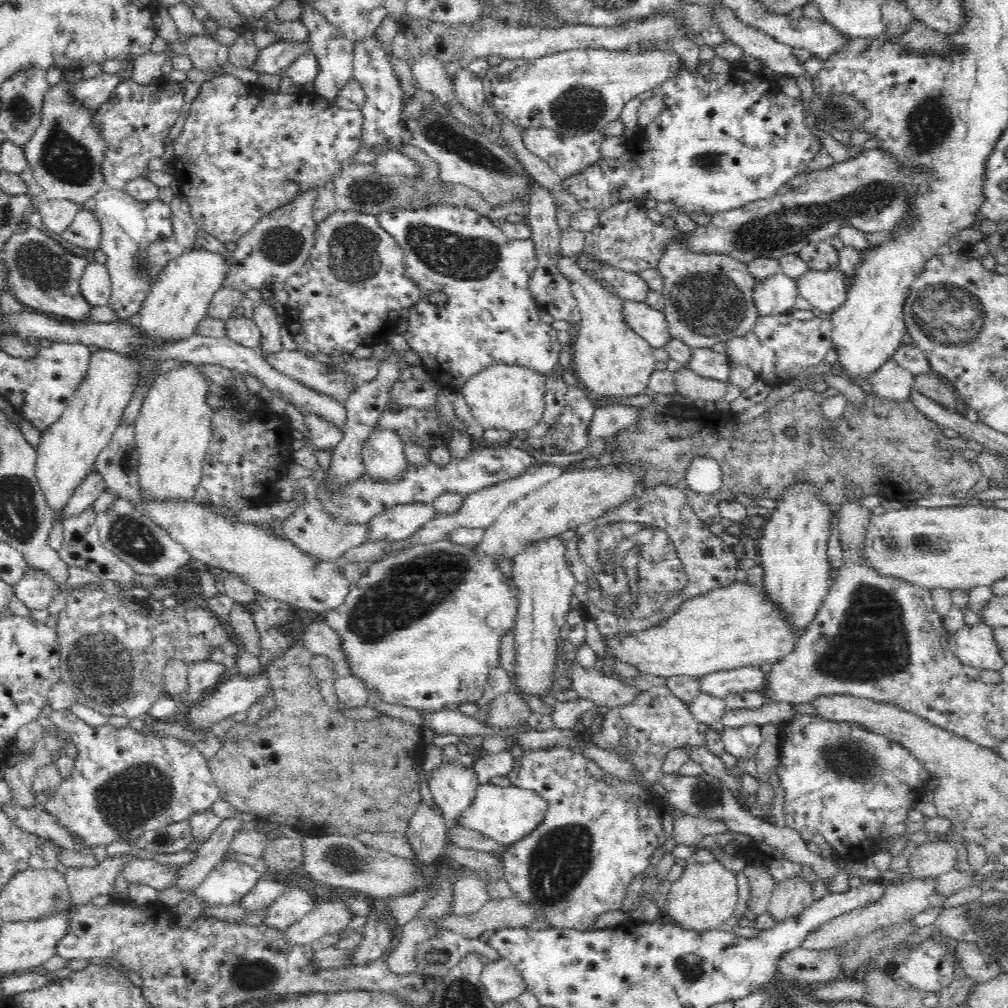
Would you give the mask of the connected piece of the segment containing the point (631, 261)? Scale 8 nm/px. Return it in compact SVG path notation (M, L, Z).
M624 202L601 212L596 228L585 232L584 253L590 253L594 259L606 261L624 271L638 273L647 268L656 268L663 253L663 246L677 232L677 228L666 228L656 224L645 213L643 205L636 202Z

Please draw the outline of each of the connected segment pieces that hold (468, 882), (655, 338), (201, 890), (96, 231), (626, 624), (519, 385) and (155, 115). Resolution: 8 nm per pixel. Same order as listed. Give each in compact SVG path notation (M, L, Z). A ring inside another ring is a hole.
M468 874L453 884L453 897L449 910L462 916L478 912L489 900L485 889L486 880Z
M625 300L624 315L630 327L652 348L665 347L668 340L673 339L665 312L660 306L650 306L645 301Z
M228 858L208 874L202 884L193 890L192 896L211 907L235 904L256 881L264 877L250 864Z
M80 209L61 237L74 246L80 246L82 250L96 250L101 240L101 228L91 212Z
M666 484L643 490L634 500L626 500L596 520L577 527L574 538L565 546L566 565L576 579L573 594L586 608L604 638L612 633L654 628L678 612L682 601L715 588L730 586L737 581L740 561L734 547L713 534L710 526L697 516L686 499L686 492Z
M493 364L472 375L461 388L470 414L484 428L527 431L540 422L544 407L546 374L522 365Z
M163 76L154 80L154 84L123 79L106 102L98 105L91 116L91 126L100 131L100 139L106 143L99 166L106 187L124 189L128 181L147 171L146 166L152 158L164 156L172 126L183 112L185 84L185 81L169 81Z

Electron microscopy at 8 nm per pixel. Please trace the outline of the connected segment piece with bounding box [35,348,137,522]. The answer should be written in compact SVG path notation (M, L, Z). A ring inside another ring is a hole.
M93 348L86 376L71 397L70 404L67 404L59 419L41 433L35 450L35 476L55 522L65 517L65 509L74 492L91 474L98 455L120 426L124 409L132 398L136 383L135 364L127 355Z

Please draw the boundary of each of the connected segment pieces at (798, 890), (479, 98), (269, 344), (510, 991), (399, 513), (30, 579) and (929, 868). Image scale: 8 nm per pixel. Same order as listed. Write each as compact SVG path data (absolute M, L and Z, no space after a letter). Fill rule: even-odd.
M803 878L784 880L776 884L767 904L767 914L774 919L775 924L798 916L804 912L815 899L812 896L813 887Z
M469 67L460 68L453 75L453 85L458 100L464 107L481 114L485 102L483 80Z
M257 302L254 305L253 321L258 325L262 333L262 346L258 348L260 352L278 352L284 350L280 341L280 330L285 324L278 320L277 311L280 307L272 308L270 304Z
M505 959L492 961L485 966L480 976L486 996L494 1005L501 1006L527 990L518 970Z
M432 503L400 504L374 516L366 525L368 541L402 541L438 515Z
M29 568L26 576L13 584L14 597L30 610L46 610L54 596L60 593L57 584L47 574Z
M943 839L925 842L910 854L910 871L906 879L938 878L941 874L956 868L956 858L956 849Z

